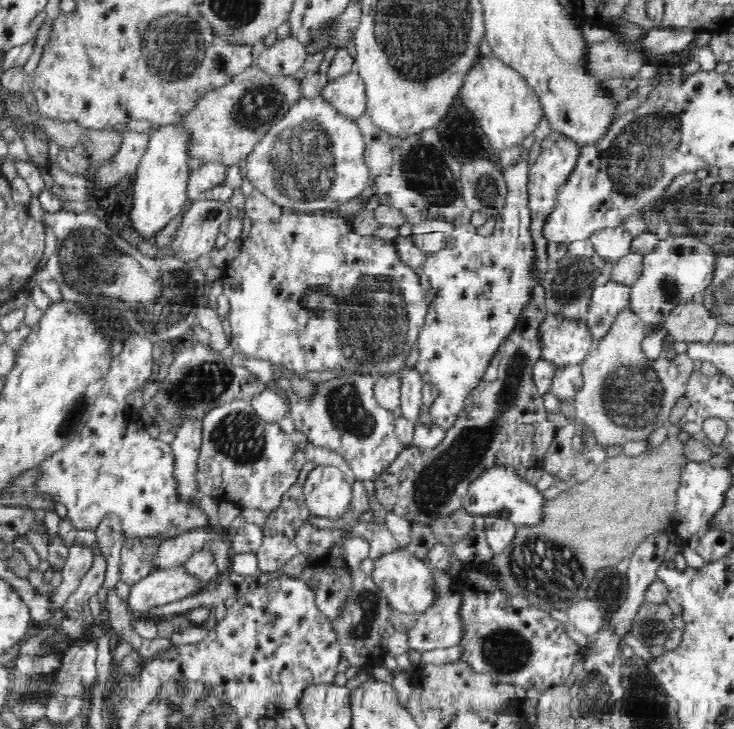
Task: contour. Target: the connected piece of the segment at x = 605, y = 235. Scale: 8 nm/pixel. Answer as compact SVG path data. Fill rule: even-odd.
M620 225L599 230L590 236L589 241L592 242L596 254L611 264L631 251L633 236Z

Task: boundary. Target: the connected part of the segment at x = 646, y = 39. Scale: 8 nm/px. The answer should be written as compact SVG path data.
M677 27L648 30L640 39L643 48L668 55L668 52L686 54L689 44L696 38L696 31Z

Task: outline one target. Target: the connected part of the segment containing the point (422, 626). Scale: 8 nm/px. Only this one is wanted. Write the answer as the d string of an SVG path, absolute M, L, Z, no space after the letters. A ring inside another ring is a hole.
M450 589L439 596L437 602L422 615L408 634L408 644L416 652L450 648L460 645L464 636L463 622L464 595Z

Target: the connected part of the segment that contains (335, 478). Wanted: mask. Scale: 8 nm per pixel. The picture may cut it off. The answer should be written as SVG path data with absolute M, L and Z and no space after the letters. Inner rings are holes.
M315 466L308 474L306 482L303 486L304 499L307 508L313 516L320 518L338 518L342 514L346 514L346 510L350 508L350 500L352 500L352 485L346 482L345 475L340 468L334 466Z

